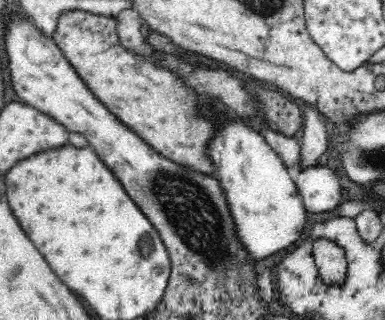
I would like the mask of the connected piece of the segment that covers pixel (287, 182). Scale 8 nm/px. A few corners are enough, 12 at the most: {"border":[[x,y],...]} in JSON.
{"border":[[227,126],[209,150],[258,260],[311,218],[264,137]]}

